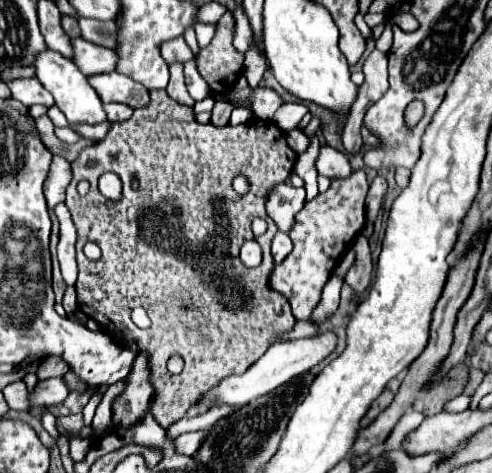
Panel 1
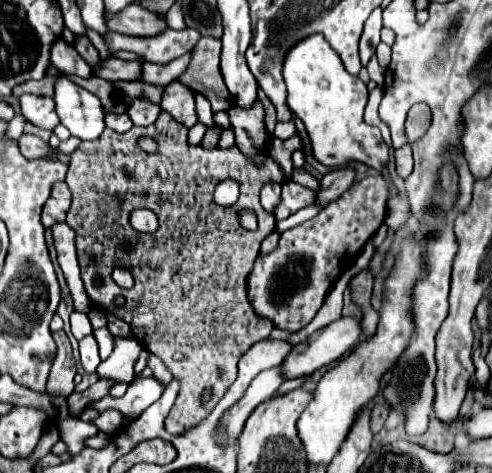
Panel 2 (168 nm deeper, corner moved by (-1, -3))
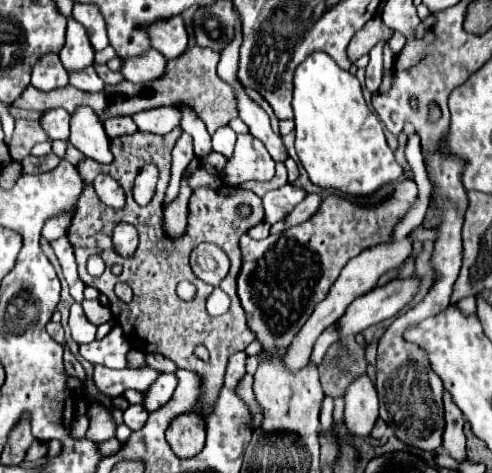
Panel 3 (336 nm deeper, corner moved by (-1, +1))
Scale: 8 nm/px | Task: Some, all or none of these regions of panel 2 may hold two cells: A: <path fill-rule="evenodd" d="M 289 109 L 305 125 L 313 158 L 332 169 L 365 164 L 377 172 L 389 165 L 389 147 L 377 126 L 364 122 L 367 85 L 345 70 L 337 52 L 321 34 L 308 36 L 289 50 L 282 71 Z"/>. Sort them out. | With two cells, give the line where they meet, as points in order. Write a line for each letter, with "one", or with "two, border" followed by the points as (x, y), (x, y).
A: one

